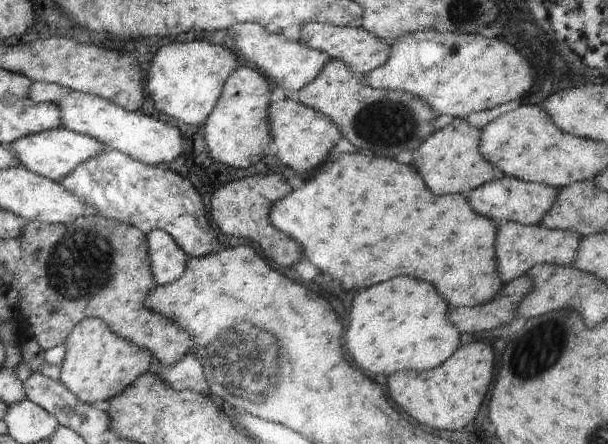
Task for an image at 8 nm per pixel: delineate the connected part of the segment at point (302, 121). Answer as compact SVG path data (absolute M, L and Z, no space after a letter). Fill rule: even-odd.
M290 98L277 103L271 102L268 121L272 131L272 152L278 161L296 171L312 171L318 163L323 163L332 149L337 147L336 143L342 139L340 129L336 127L336 123L332 123L328 115Z

